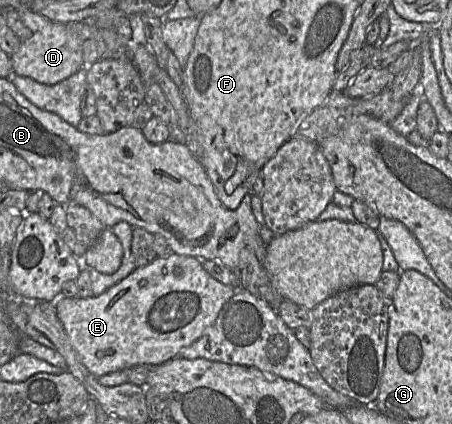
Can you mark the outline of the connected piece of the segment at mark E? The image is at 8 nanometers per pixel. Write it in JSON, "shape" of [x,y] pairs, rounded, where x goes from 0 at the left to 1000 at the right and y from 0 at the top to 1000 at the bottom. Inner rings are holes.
{"shape":[[[376,594],[372,601],[347,604],[334,620],[319,630],[299,632],[279,656],[263,667],[250,672],[219,698],[201,698],[195,703],[177,703],[175,698],[148,703],[131,700],[122,708],[122,726],[126,745],[139,767],[139,774],[153,797],[155,811],[166,825],[175,849],[192,868],[192,873],[212,892],[228,884],[268,875],[272,870],[319,861],[345,863],[356,861],[385,842],[394,840],[398,825],[420,816],[427,807],[440,800],[449,781],[469,767],[500,712],[504,712],[522,691],[522,682],[491,670],[473,658],[451,632],[445,611],[425,604],[394,601]]]}

